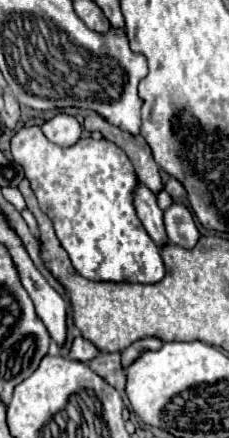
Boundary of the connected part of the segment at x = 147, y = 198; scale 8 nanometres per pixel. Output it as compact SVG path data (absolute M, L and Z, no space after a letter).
M141 182L135 190L135 206L137 206L139 220L145 226L147 234L155 240L155 244L159 248L167 246L169 238L167 238L167 232L165 232L165 226L163 226L163 210L157 206L155 194Z

